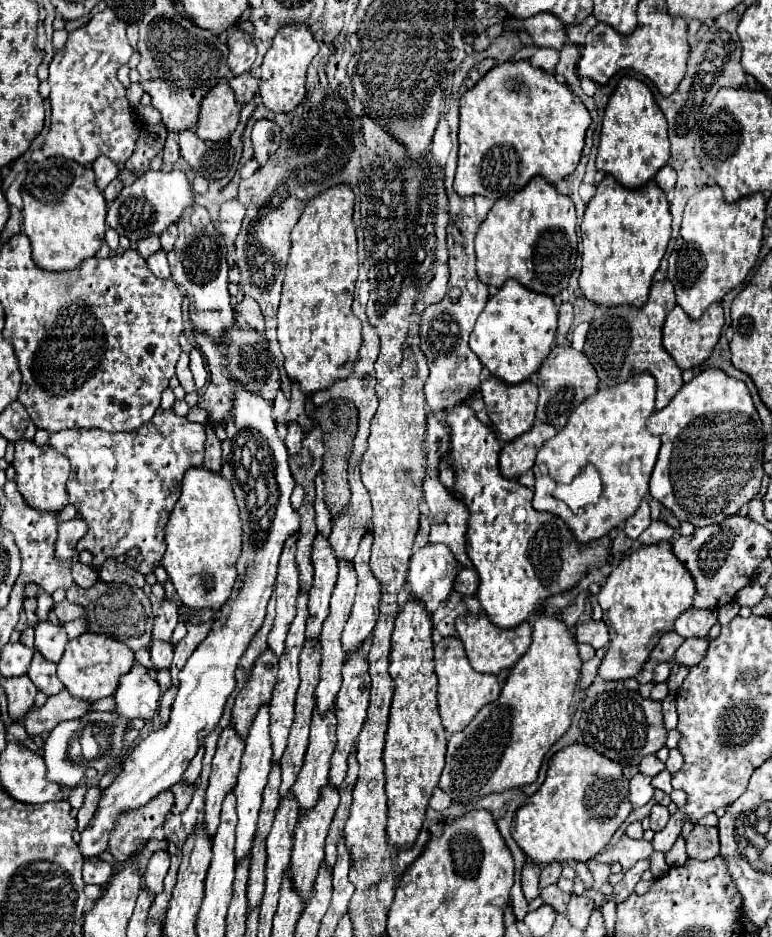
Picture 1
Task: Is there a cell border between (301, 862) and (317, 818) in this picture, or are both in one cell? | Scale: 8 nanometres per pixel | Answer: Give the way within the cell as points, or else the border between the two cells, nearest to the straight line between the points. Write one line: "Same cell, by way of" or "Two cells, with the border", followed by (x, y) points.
Same cell, by way of (311, 840)

